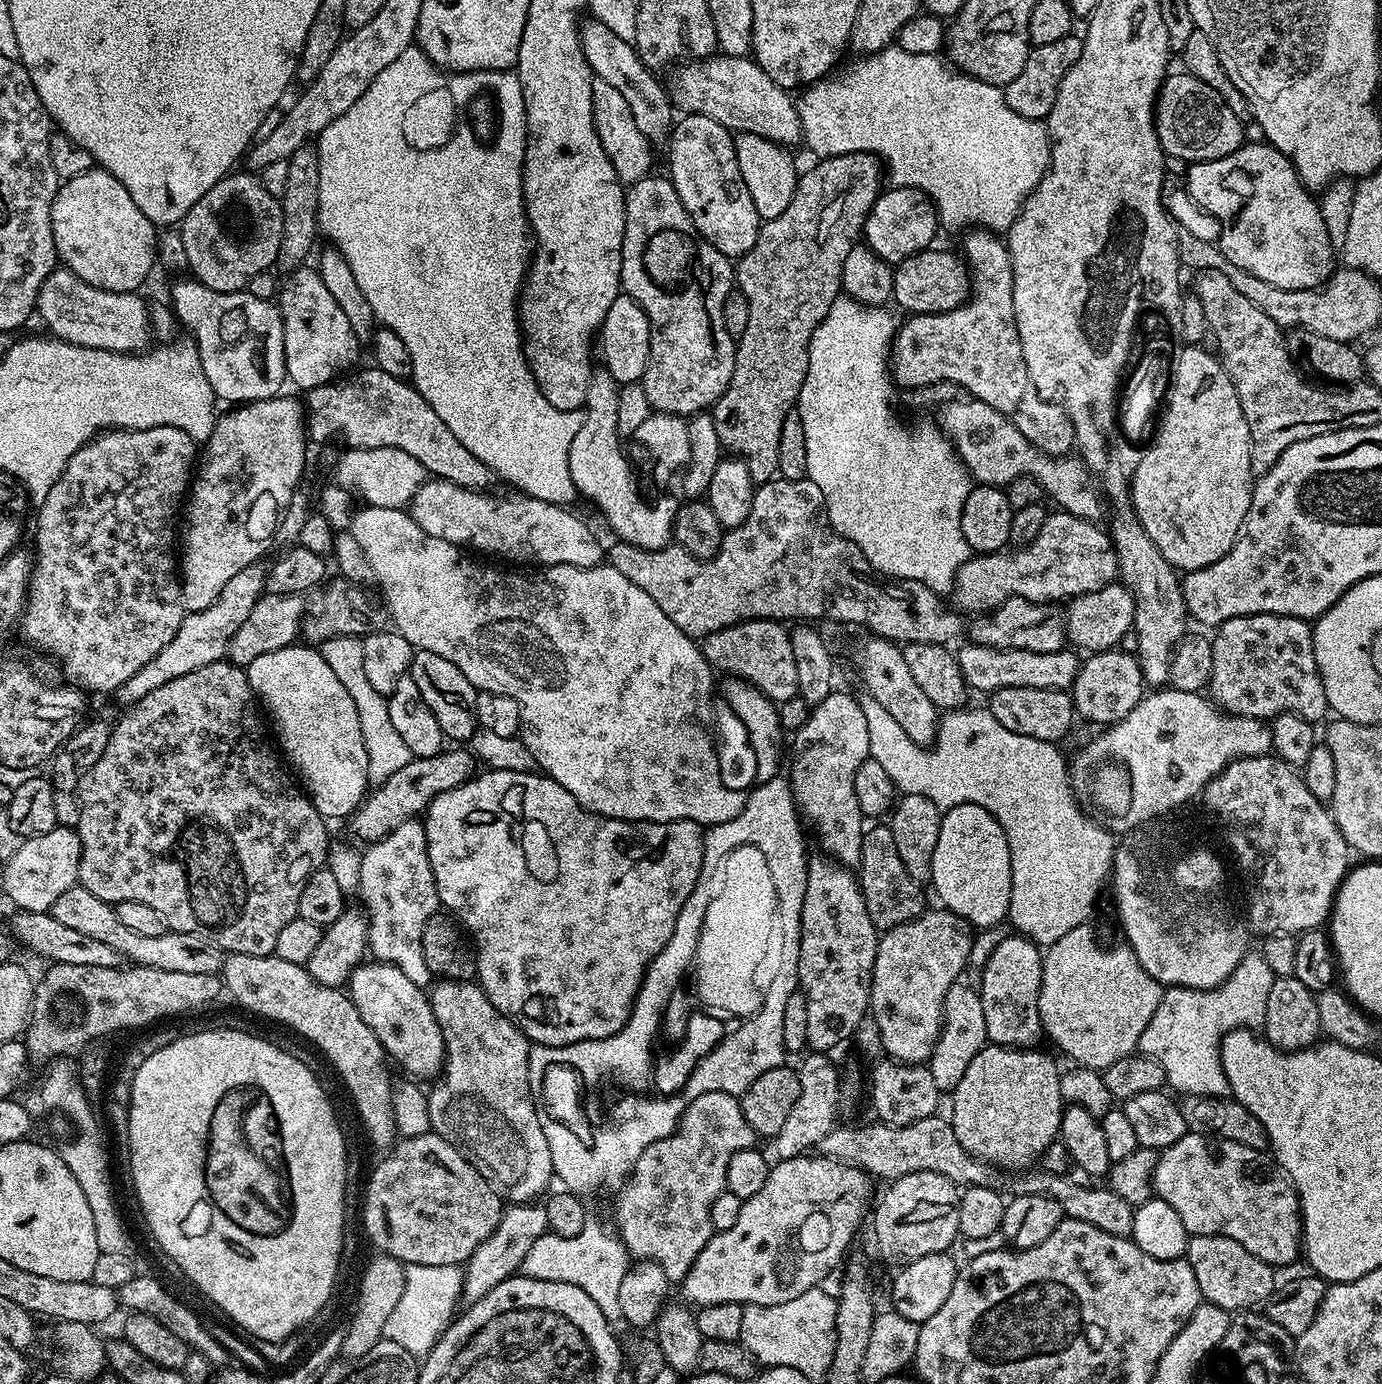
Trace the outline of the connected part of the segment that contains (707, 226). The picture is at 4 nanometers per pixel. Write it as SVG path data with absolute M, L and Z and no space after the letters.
M684 114L675 121L667 148L667 175L696 229L723 256L744 256L754 246L762 221L746 182L742 182L742 170L738 170L733 133L714 122L714 118Z

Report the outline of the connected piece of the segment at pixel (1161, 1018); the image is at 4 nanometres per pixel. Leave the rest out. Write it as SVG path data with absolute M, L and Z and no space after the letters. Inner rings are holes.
M1252 950L1242 958L1242 962L1238 962L1230 978L1217 988L1168 988L1162 1002L1158 1002L1158 1010L1154 1010L1154 1018L1150 1018L1150 1024L1142 1030L1139 1051L1156 1060L1165 1071L1169 1089L1177 1088L1180 1094L1223 1097L1228 1092L1228 1079L1220 1065L1220 1041L1235 1028L1256 1030L1263 1025L1266 998L1270 998L1273 979L1270 966L1266 966L1266 958L1259 951Z

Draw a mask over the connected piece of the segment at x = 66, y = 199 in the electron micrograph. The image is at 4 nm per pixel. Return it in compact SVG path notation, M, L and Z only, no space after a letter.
M99 166L92 167L86 174L78 174L78 178L70 178L61 183L52 207L52 229L54 230L54 246L56 247L59 263L63 267L69 268L78 278L82 278L82 282L90 282L90 286L98 286L102 290L114 290L115 292L137 291L141 287L139 284L151 274L152 263L155 265L158 260L156 254L157 225L152 224L150 218L146 218L146 214L142 214L142 210L138 210L138 206L134 206L134 198L130 198L126 186L122 186L122 182L118 182L118 178L114 178L114 174L104 171Z

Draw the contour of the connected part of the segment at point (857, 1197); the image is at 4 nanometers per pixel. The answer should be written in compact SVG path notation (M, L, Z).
M805 1154L795 1156L792 1159L780 1160L769 1167L766 1183L758 1190L758 1193L745 1200L740 1205L739 1214L735 1222L730 1226L730 1230L713 1233L706 1246L703 1247L698 1258L691 1269L680 1282L682 1287L681 1296L689 1305L701 1308L706 1305L718 1305L737 1303L741 1306L754 1305L778 1305L788 1302L803 1294L808 1289L819 1287L822 1281L836 1266L843 1263L843 1258L848 1246L851 1244L864 1216L870 1194L872 1192L873 1179L861 1168L856 1168L850 1164L843 1164L832 1157L824 1157L819 1154Z

